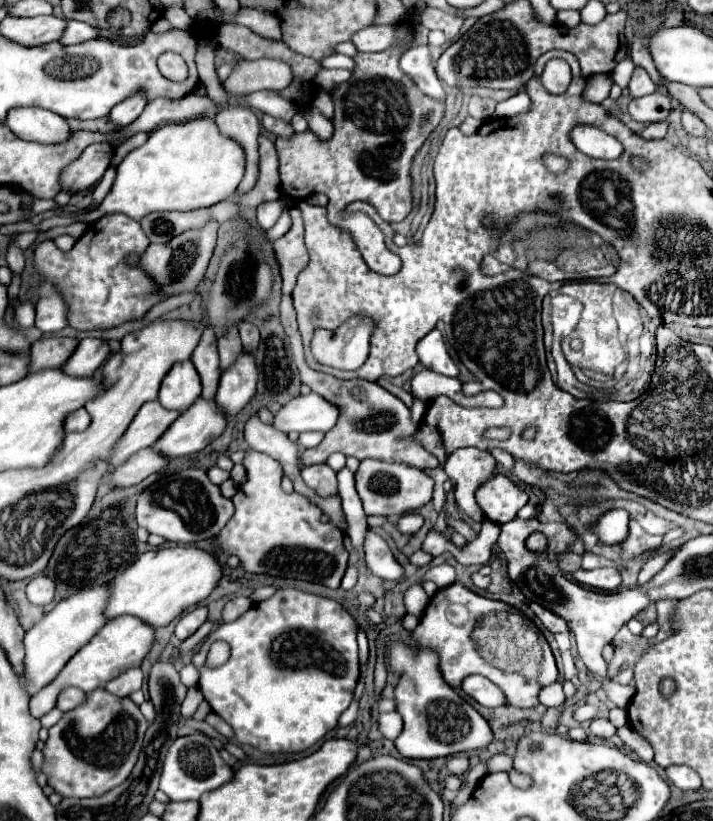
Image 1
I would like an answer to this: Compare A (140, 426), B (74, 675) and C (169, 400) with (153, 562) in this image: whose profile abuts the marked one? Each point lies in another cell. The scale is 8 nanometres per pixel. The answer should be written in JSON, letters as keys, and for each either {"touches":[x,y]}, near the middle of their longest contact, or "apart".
{"A":"apart","B":{"touches":[135,617]},"C":"apart"}

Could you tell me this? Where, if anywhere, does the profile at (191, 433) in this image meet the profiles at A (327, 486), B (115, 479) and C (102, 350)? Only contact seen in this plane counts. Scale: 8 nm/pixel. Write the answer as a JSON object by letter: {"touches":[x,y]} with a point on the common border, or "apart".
{"A":"apart","B":{"touches":[159,454]},"C":"apart"}

